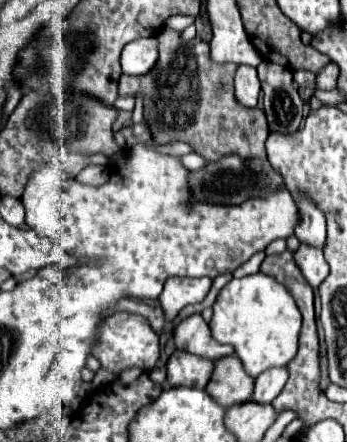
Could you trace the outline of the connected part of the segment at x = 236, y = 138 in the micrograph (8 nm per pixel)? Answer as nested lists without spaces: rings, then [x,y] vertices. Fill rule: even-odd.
[[[165,29],[157,35],[157,39],[159,39],[159,61],[155,69],[141,77],[125,73],[119,77],[121,95],[143,93],[143,113],[145,119],[149,121],[153,137],[161,143],[187,141],[195,147],[199,155],[203,155],[209,161],[219,161],[227,155],[239,155],[241,159],[267,159],[265,139],[269,135],[269,127],[267,119],[263,119],[265,113],[257,107],[255,109],[241,107],[233,95],[233,115],[231,115],[233,75],[237,65],[211,63],[209,43],[199,37],[191,39],[189,43],[181,43],[179,33]]]

